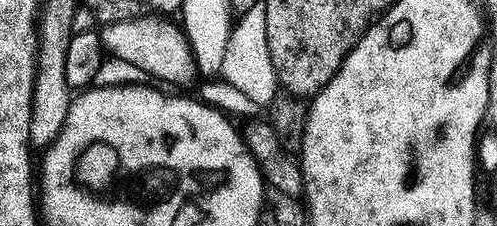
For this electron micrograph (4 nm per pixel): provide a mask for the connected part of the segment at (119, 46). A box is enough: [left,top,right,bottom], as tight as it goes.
[100,16,198,86]

